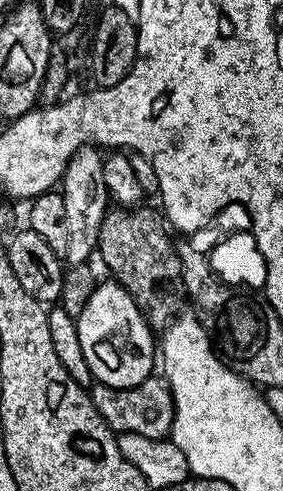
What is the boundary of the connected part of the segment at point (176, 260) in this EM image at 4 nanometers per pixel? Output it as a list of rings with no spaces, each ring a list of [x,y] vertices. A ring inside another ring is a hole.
[[[145,206],[106,211],[99,229],[97,251],[106,269],[113,274],[110,276],[131,293],[137,308],[149,320],[149,326],[161,333],[182,314],[181,306],[187,303],[187,296],[181,280],[181,256],[178,248],[173,248],[174,236],[162,212]]]

